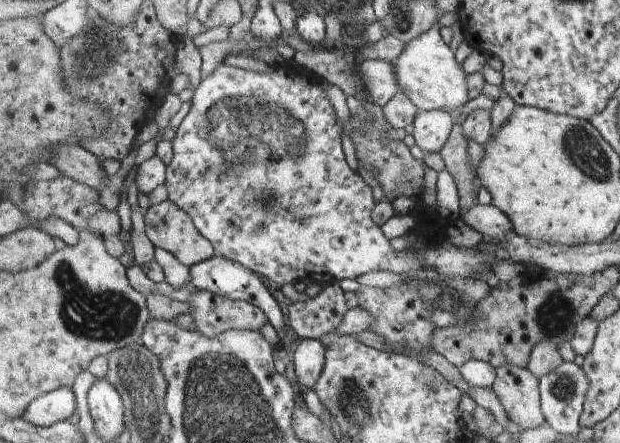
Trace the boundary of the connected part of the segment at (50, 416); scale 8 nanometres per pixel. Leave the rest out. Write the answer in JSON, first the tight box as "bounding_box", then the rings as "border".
{"bounding_box":[21,387,77,427],"border":[[[60,387],[30,403],[21,419],[26,419],[37,427],[51,427],[61,421],[75,420],[77,407],[77,395],[73,387]]]}

